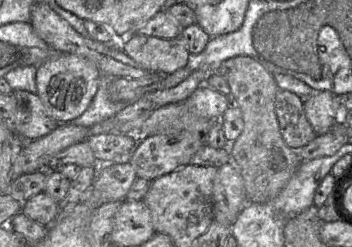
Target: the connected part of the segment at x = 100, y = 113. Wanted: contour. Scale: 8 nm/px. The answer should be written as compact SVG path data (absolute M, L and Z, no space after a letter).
M101 74L99 88L91 104L82 115L74 119L71 123L90 128L96 123L114 117L129 104L124 102L114 102L110 99L108 87L113 78L117 77Z

